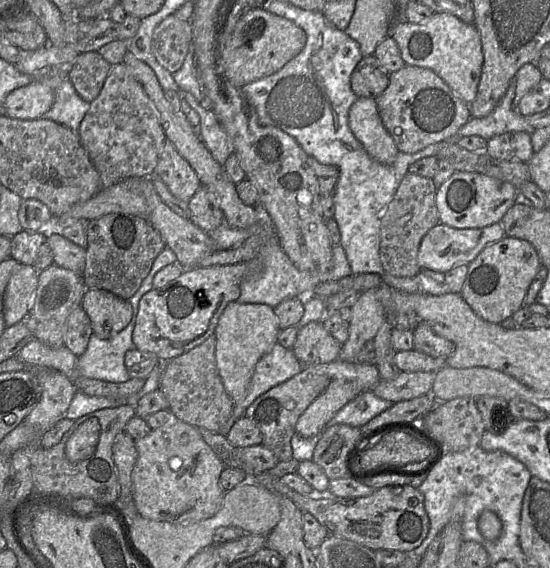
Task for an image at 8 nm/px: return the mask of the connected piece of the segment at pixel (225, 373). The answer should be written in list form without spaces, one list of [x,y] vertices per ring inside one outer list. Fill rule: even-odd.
[[[229,303],[221,314],[213,337],[215,360],[223,386],[235,403],[246,395],[257,362],[278,343],[280,331],[274,308],[265,304]]]

